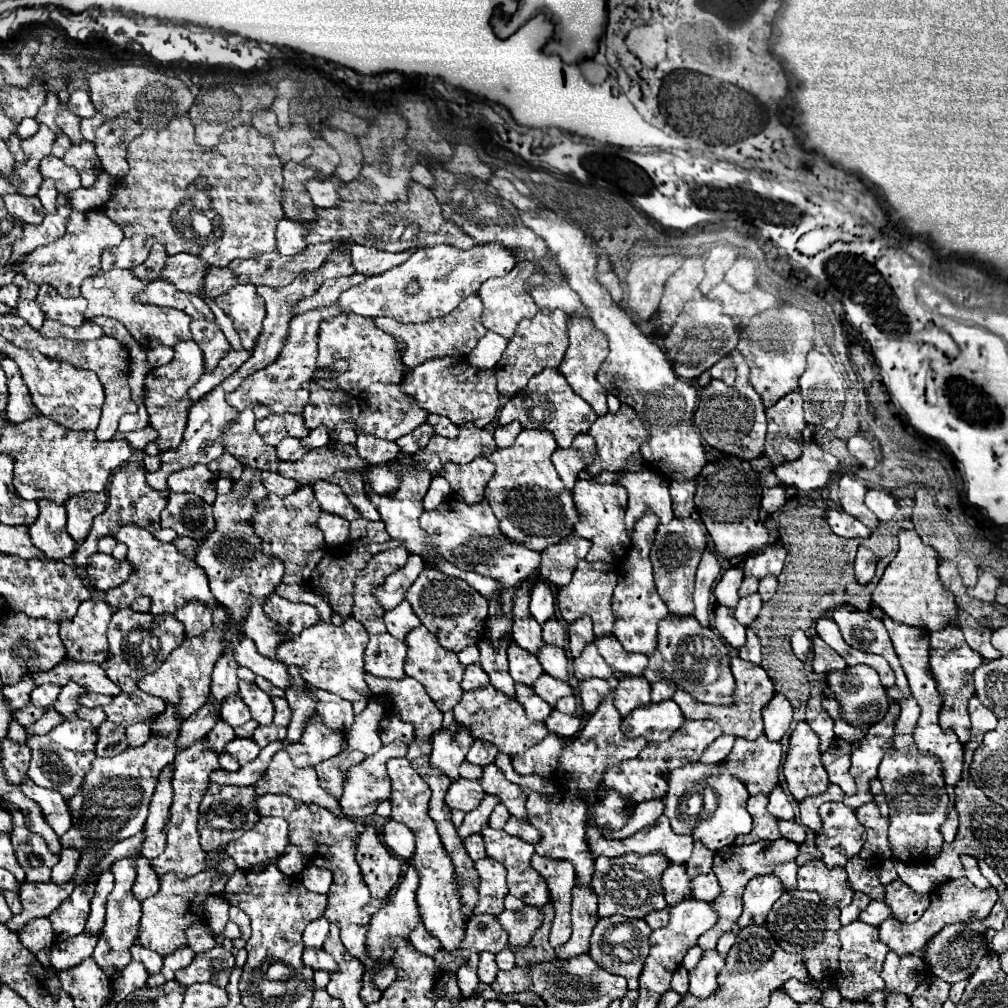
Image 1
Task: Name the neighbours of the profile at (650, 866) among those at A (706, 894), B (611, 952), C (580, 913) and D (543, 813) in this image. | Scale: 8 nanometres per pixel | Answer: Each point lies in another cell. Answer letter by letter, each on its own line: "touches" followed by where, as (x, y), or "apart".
A: apart
B: touches (622, 915)
C: touches (596, 900)
D: touches (593, 871)

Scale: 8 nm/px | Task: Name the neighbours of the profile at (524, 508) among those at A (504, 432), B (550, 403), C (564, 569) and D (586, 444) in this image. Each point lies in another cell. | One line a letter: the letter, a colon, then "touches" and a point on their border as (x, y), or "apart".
A: touches (512, 443)
B: touches (545, 429)
C: touches (557, 542)
D: touches (557, 472)

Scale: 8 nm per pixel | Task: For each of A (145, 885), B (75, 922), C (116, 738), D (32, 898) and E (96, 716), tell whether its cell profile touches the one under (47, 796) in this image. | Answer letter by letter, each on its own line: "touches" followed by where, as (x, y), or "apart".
A: apart
B: touches (70, 819)
C: apart
D: apart
E: apart

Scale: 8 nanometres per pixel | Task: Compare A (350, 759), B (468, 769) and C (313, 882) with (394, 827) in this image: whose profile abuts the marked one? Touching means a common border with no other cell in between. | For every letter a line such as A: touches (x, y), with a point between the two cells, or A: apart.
A: apart
B: apart
C: apart

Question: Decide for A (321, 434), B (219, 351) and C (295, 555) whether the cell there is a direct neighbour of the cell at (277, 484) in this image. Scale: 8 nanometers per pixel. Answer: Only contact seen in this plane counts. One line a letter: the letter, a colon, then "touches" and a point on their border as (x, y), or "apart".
A: apart
B: apart
C: touches (286, 495)

